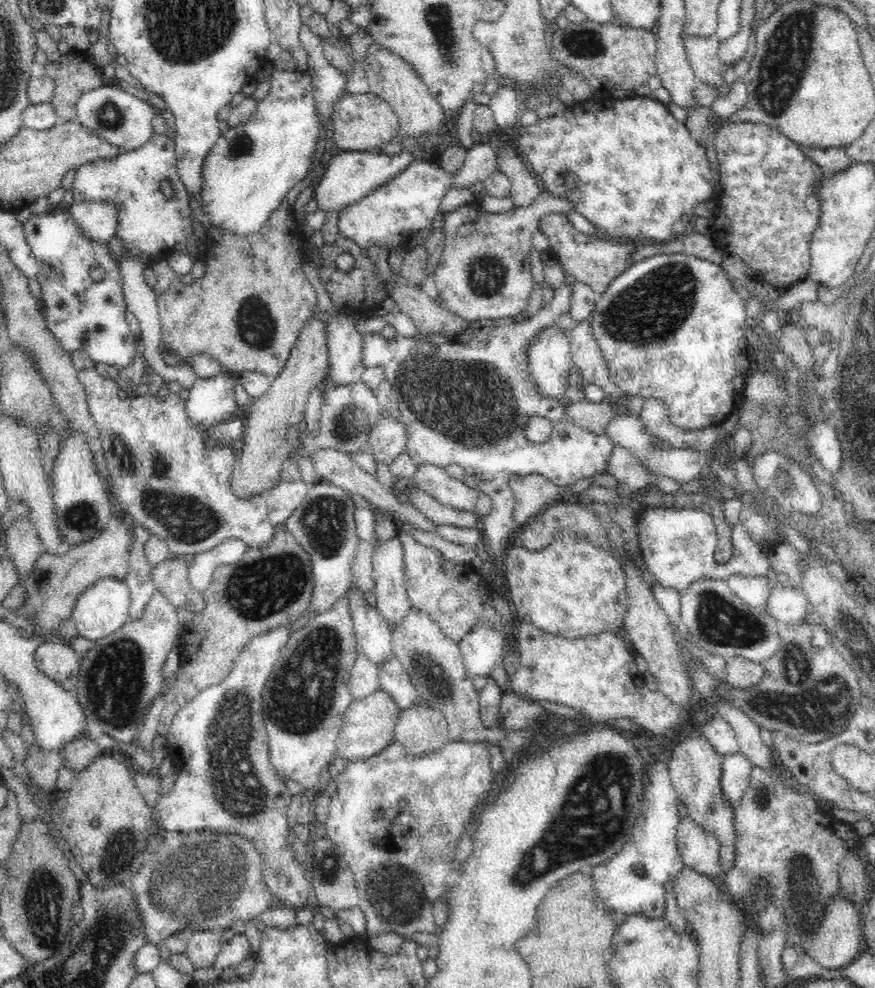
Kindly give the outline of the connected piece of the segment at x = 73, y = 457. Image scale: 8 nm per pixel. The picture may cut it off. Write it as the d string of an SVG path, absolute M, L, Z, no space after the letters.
M82 431L67 432L62 438L62 446L51 470L53 479L52 502L55 504L56 525L65 544L82 544L109 524L112 517L110 489L102 483L96 469L94 453L88 447L86 435Z

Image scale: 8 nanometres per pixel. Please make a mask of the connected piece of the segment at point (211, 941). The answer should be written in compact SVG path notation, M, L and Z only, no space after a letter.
M193 931L186 948L186 956L194 968L206 968L216 960L222 946L221 932Z

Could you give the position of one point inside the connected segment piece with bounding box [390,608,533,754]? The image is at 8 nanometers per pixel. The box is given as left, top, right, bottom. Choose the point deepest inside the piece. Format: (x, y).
(435, 664)

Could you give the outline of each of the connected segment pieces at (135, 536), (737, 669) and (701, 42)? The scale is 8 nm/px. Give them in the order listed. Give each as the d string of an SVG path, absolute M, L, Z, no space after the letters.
M134 524L130 544L129 570L124 578L131 594L130 622L142 619L148 602L157 591L150 577L152 566L143 553L144 545L150 536L152 534L149 534L141 524Z
M730 656L727 659L724 684L732 688L750 688L761 684L765 678L765 669L760 663L748 661L741 656Z
M682 32L682 42L697 80L713 86L716 89L717 98L724 96L728 92L729 84L724 81L724 75L720 71L718 49L721 42L718 37L715 34L710 37L685 36Z

